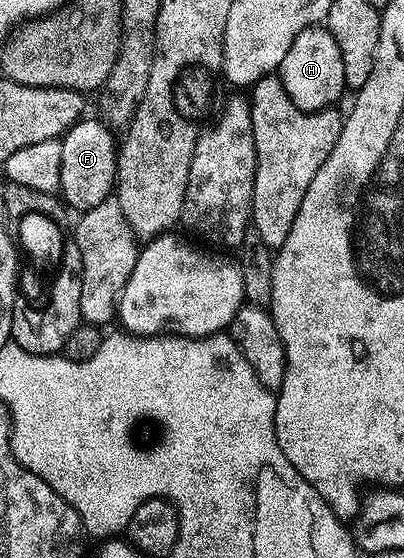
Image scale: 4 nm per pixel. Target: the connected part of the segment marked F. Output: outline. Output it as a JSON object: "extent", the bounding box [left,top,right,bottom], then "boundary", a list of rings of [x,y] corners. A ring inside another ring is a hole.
{"extent":[58,117,117,212],"boundary":[[[84,117],[61,139],[61,178],[58,193],[70,209],[82,212],[97,208],[101,200],[112,197],[115,189],[117,142],[98,117]]]}

